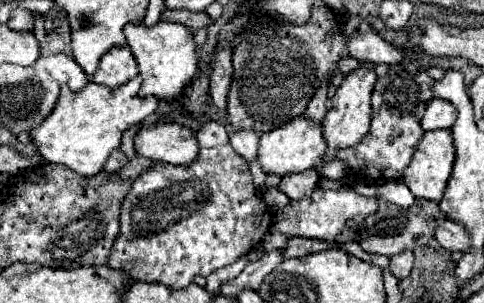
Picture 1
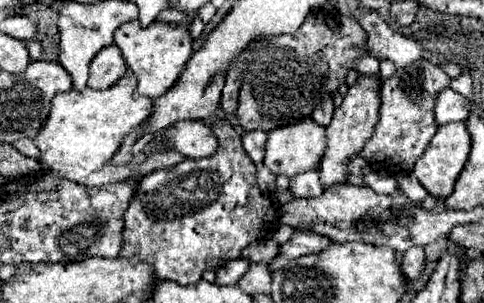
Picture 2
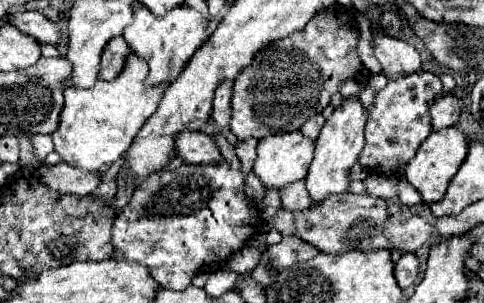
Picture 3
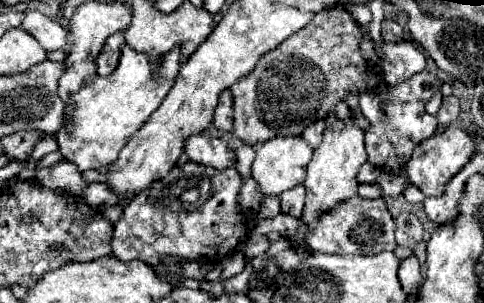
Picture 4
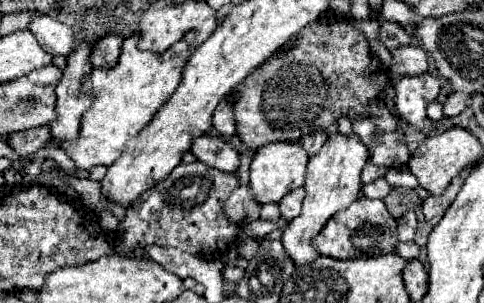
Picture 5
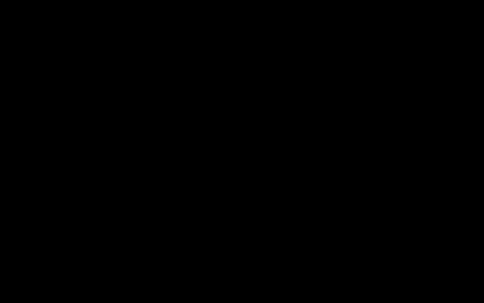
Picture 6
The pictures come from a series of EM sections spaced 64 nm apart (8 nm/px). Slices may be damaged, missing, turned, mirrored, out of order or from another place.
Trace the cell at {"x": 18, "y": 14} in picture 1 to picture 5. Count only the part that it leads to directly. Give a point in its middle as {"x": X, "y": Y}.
{"x": 57, "y": 39}

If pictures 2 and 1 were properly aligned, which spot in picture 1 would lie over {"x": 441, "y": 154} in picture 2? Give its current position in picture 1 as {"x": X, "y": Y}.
{"x": 432, "y": 160}

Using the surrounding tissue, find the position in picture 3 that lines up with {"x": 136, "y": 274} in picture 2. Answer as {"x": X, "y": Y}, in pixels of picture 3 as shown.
{"x": 127, "y": 280}

